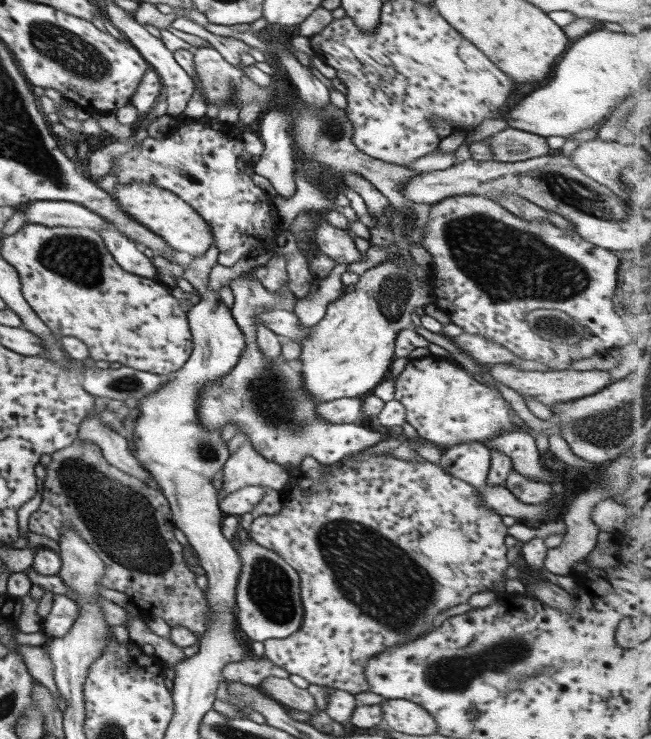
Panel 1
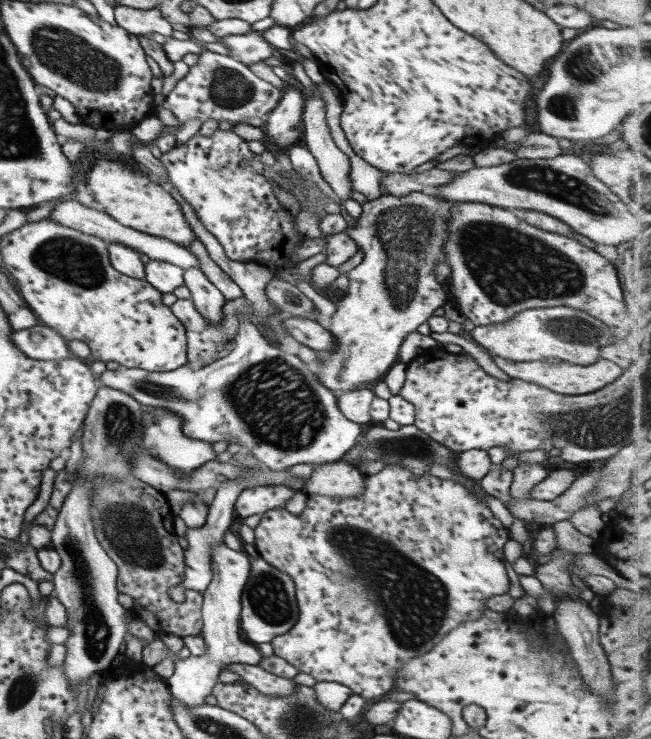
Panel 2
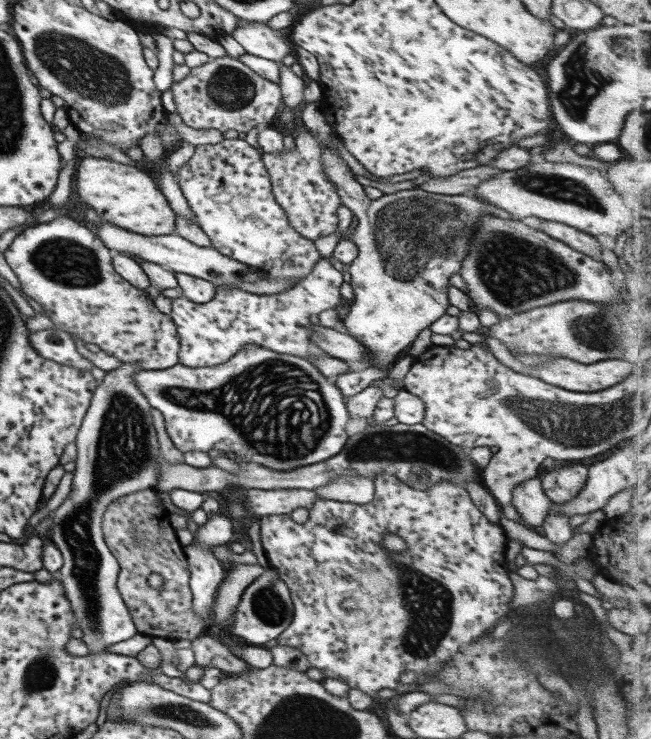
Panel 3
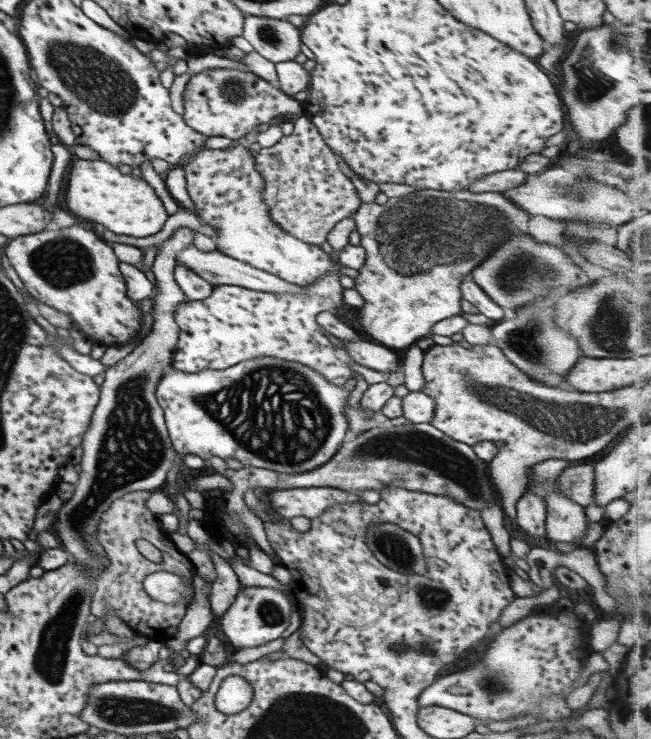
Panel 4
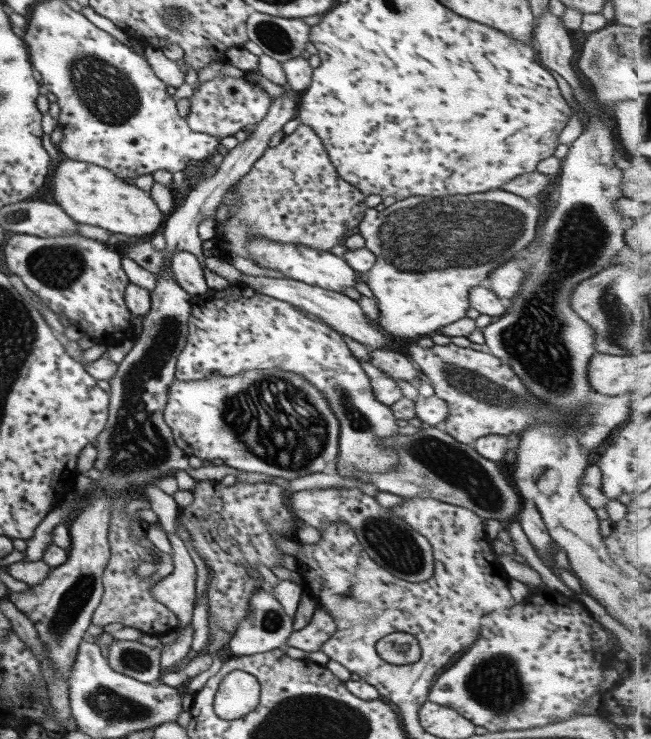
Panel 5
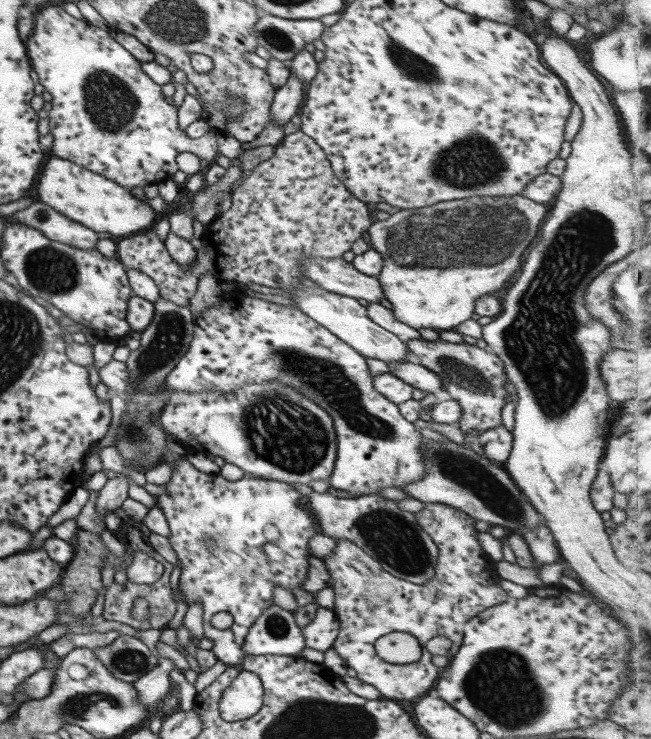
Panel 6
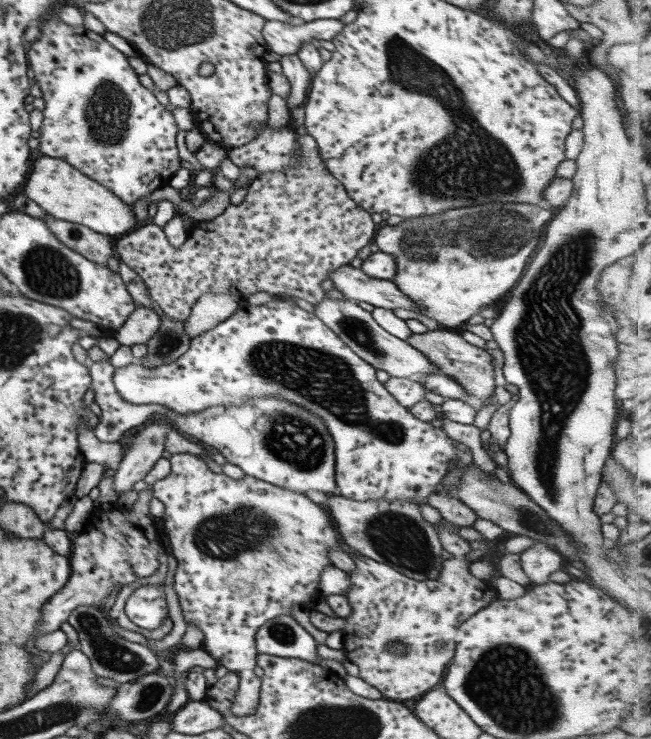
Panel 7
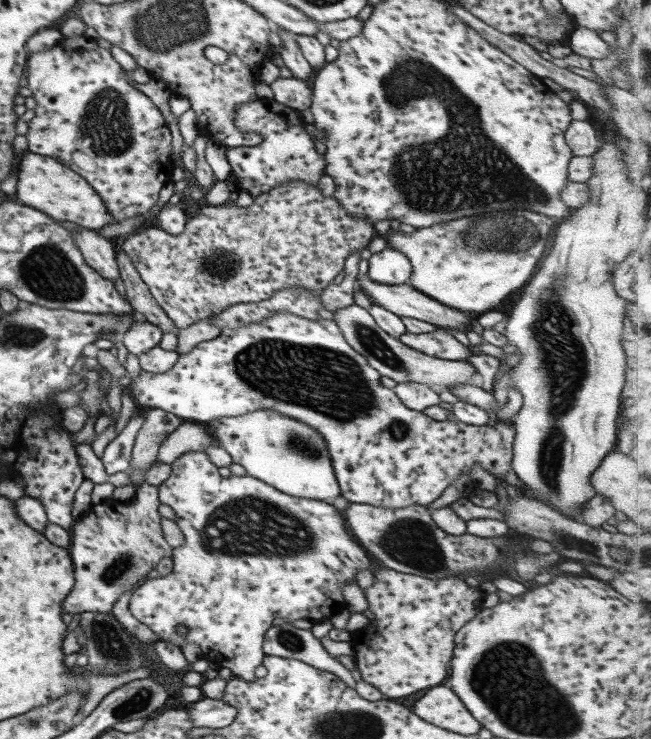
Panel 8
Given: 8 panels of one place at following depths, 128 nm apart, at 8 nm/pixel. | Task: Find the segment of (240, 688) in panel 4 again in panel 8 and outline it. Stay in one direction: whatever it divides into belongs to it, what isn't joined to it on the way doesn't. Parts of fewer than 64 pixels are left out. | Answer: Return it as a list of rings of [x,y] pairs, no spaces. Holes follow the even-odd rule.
[[[204,451],[183,454],[171,464],[171,468],[172,473],[168,480],[157,486],[158,498],[160,504],[168,505],[174,510],[174,522],[178,524],[182,534],[184,534],[184,544],[179,548],[173,549],[173,572],[164,577],[149,579],[141,586],[135,587],[135,591],[130,597],[128,608],[130,608],[130,614],[138,622],[148,626],[150,630],[154,631],[154,634],[159,636],[159,640],[171,642],[178,647],[184,646],[188,642],[195,642],[200,646],[203,658],[209,660],[211,666],[215,664],[219,668],[230,668],[232,674],[236,677],[256,682],[258,672],[262,670],[263,658],[266,655],[263,651],[265,634],[274,623],[277,621],[293,622],[300,619],[320,623],[332,617],[332,614],[335,612],[340,613],[341,610],[349,610],[343,595],[343,586],[347,582],[355,582],[355,574],[358,574],[359,570],[374,570],[376,565],[380,565],[366,554],[366,550],[360,544],[354,542],[354,537],[347,527],[343,513],[326,501],[289,496],[284,492],[279,492],[264,481],[248,475],[231,475],[229,478],[222,478],[218,473],[218,467],[214,465]],[[178,625],[188,627],[189,631],[186,637],[176,633],[176,626]]]

